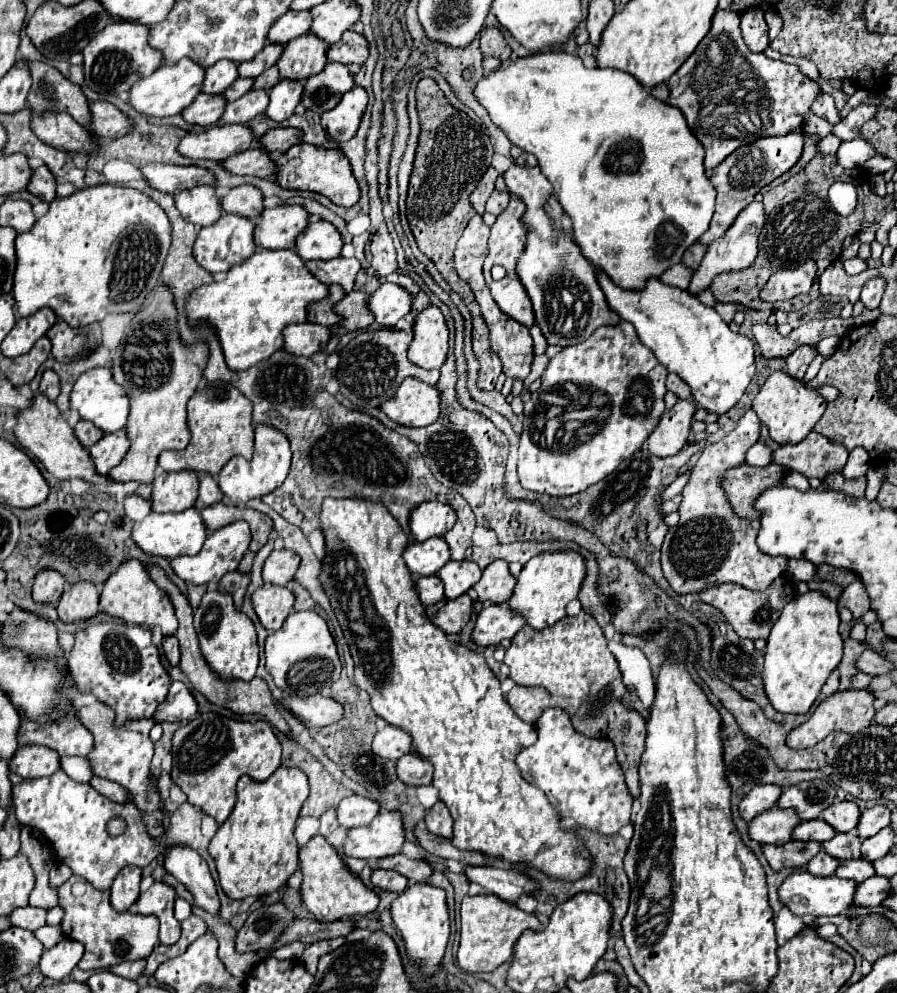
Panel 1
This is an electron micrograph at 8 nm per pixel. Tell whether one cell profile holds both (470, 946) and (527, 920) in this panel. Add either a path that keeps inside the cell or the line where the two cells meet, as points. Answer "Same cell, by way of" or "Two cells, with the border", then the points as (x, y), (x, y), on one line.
Same cell, by way of (470, 938), (492, 937)

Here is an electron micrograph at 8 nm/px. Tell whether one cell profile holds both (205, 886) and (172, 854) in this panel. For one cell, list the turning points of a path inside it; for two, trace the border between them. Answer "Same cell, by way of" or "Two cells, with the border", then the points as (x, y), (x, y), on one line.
Same cell, by way of (196, 872)

